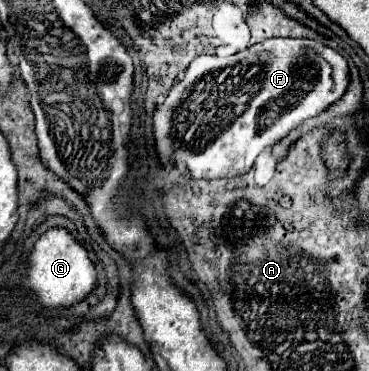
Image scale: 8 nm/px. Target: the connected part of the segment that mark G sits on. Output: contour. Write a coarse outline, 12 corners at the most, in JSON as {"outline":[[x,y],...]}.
{"outline":[[42,234],[20,286],[42,306],[72,306],[96,284],[86,248]]}

